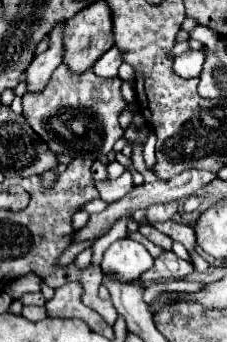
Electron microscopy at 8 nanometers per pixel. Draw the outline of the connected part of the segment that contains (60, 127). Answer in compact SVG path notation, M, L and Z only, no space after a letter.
M63 64L53 72L47 88L41 94L23 96L23 116L37 136L55 154L91 158L109 154L113 144L123 136L117 118L127 108L121 96L121 78L101 78L93 70L85 74L69 74Z

